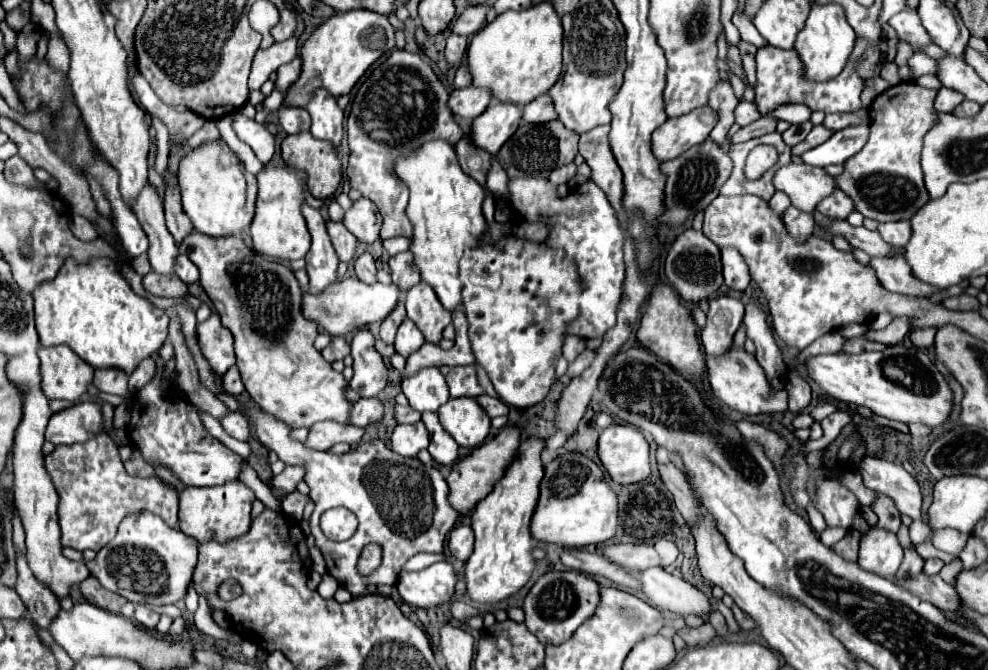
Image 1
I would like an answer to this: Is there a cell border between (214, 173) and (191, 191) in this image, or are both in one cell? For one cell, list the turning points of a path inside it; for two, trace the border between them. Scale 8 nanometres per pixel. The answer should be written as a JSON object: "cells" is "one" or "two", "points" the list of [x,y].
{"cells":"one","points":[[202,184]]}

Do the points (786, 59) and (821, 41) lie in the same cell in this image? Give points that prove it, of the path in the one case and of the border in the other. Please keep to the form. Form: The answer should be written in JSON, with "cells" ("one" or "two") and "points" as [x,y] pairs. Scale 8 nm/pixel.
{"cells":"two","points":[[793,49],[799,55],[799,60],[802,64],[801,76],[805,80],[813,82],[826,82],[836,78],[843,71],[853,53],[857,39]]}

